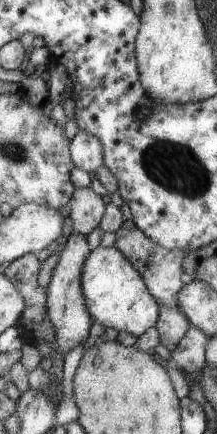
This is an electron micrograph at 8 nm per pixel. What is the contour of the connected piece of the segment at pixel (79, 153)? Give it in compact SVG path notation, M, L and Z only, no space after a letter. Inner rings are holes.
M80 130L70 144L73 164L85 171L93 172L103 166L103 146L101 140Z

